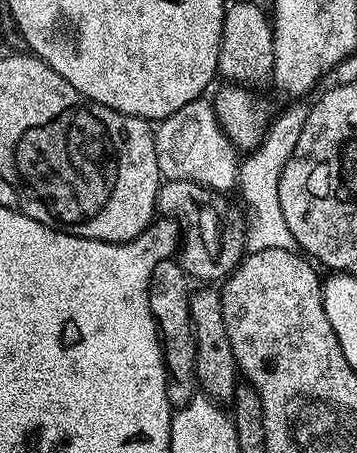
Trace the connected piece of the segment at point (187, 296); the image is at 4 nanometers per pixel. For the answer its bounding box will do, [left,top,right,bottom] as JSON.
[147,258,197,409]

